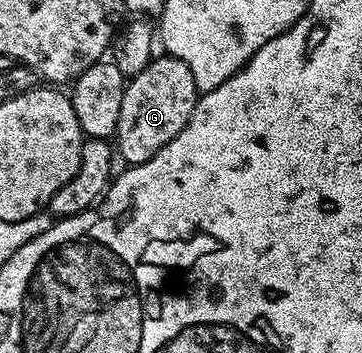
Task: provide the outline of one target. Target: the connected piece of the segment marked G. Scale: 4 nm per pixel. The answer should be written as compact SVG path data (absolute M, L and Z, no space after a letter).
M170 56L162 57L152 57L141 72L126 79L123 88L113 146L127 166L145 164L145 160L157 156L189 124L189 116L193 116L193 108L199 102L200 92L197 84L193 84L189 64Z

